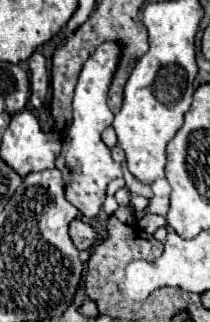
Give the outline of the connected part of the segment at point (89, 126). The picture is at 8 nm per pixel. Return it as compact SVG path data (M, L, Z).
M105 41L101 43L95 53L83 63L83 69L81 69L81 75L79 75L79 81L77 81L77 87L75 87L75 95L73 95L73 121L67 129L67 139L63 141L63 147L61 147L61 153L57 155L55 159L55 167L59 171L63 171L63 167L67 171L63 171L63 183L65 183L65 197L71 205L75 205L81 215L85 219L95 219L103 207L103 201L105 201L105 191L107 191L107 185L115 179L115 177L121 177L123 171L121 171L121 163L115 163L113 157L111 157L111 151L109 147L101 141L101 133L105 127L109 127L113 123L113 113L111 109L107 107L107 91L111 87L111 79L117 71L117 65L119 65L119 59L121 59L121 43L119 41Z

